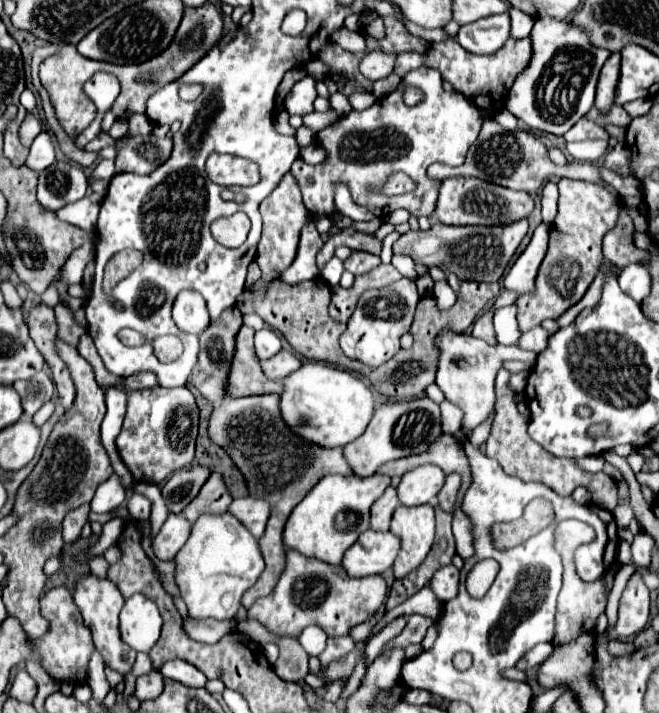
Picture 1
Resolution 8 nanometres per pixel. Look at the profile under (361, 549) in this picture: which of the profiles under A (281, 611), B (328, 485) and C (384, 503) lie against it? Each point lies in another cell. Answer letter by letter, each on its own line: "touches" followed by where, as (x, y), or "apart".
A: touches (357, 577)
B: touches (353, 544)
C: touches (378, 530)

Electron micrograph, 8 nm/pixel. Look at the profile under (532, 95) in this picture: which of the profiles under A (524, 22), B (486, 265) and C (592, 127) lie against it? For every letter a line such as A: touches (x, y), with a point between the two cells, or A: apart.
A: touches (532, 26)
B: apart
C: touches (573, 125)

